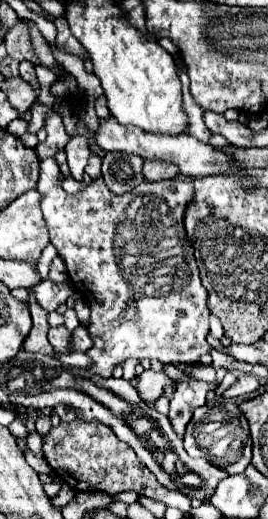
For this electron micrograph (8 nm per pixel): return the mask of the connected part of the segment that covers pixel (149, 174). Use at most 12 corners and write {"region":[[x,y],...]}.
{"region":[[144,161],[146,181],[174,179],[178,169],[170,163]]}

